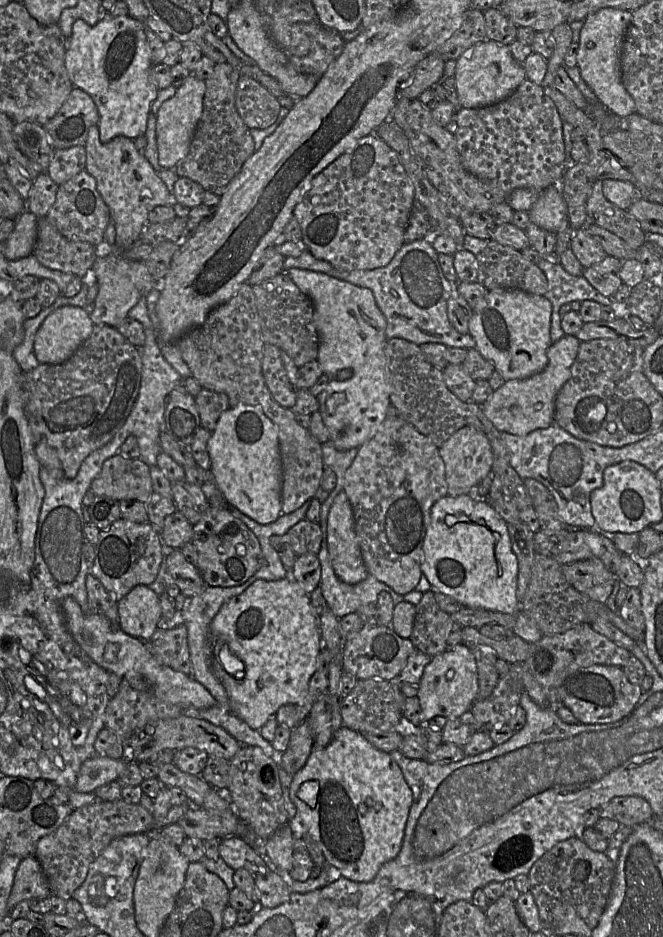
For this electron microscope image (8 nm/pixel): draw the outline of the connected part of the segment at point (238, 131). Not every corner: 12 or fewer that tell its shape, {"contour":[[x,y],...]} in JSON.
{"contour":[[214,66],[174,171],[221,196],[256,151],[235,106],[240,72]]}

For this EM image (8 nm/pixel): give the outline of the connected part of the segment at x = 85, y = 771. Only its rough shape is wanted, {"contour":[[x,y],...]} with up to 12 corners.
{"contour":[[99,755],[85,760],[73,790],[95,793],[117,781],[127,762]]}

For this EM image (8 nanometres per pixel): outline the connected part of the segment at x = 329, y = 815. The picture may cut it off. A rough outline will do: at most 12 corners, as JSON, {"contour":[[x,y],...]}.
{"contour":[[342,726],[289,794],[346,879],[399,854],[413,795]]}

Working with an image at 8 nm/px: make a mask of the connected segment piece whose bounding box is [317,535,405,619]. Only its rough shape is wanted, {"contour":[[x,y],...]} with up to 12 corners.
{"contour":[[323,535],[317,554],[321,591],[340,619],[367,605],[378,609],[378,595],[405,601],[385,583],[368,575],[356,584],[334,572]]}

